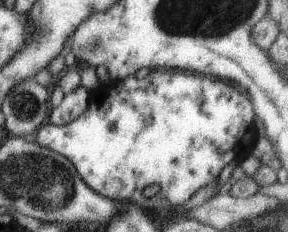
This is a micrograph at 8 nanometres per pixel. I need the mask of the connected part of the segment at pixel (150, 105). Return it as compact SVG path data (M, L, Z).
M154 69L146 78L136 78L135 75L118 81L110 78L108 84L101 84L100 87L89 92L88 107L78 118L66 125L55 126L49 123L46 126L40 126L32 140L38 145L64 156L76 168L76 173L82 178L82 181L97 194L118 202L132 202L142 208L156 208L156 206L166 206L166 204L178 206L186 203L198 190L204 190L204 186L216 182L221 171L232 160L235 159L240 163L244 157L248 157L257 138L258 122L252 102L245 90L210 75L171 69Z

